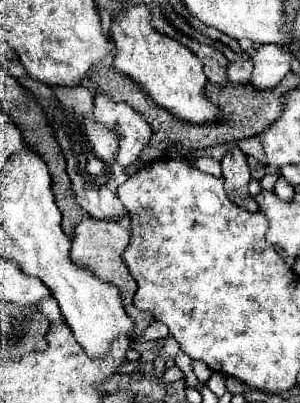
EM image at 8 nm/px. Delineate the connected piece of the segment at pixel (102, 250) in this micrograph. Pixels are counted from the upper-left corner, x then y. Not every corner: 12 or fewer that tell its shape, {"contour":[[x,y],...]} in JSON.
{"contour":[[130,217],[82,219],[72,261],[118,285],[134,337],[152,323],[134,307],[136,281],[122,259]]}

